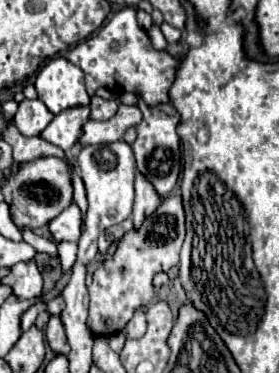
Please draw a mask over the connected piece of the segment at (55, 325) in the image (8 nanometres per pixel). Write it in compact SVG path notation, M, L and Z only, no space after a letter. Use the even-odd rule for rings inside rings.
M53 314L49 318L49 324L45 328L45 336L47 336L47 342L49 342L49 346L55 354L67 354L69 342L67 342L67 336L65 336L61 314Z

